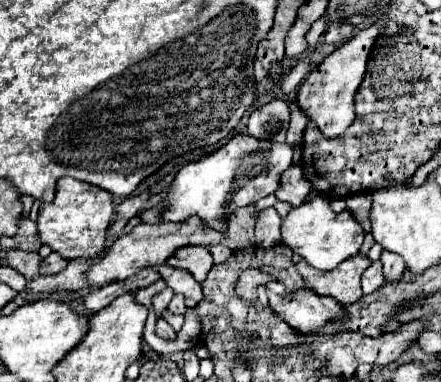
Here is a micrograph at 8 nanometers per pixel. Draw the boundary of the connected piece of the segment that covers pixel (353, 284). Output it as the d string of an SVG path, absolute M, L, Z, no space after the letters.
M354 255L352 259L346 259L344 263L340 263L340 267L332 271L316 271L304 261L300 261L296 269L306 279L312 291L316 291L318 295L330 295L340 305L350 305L362 297L360 275L368 265L370 265L368 257Z

